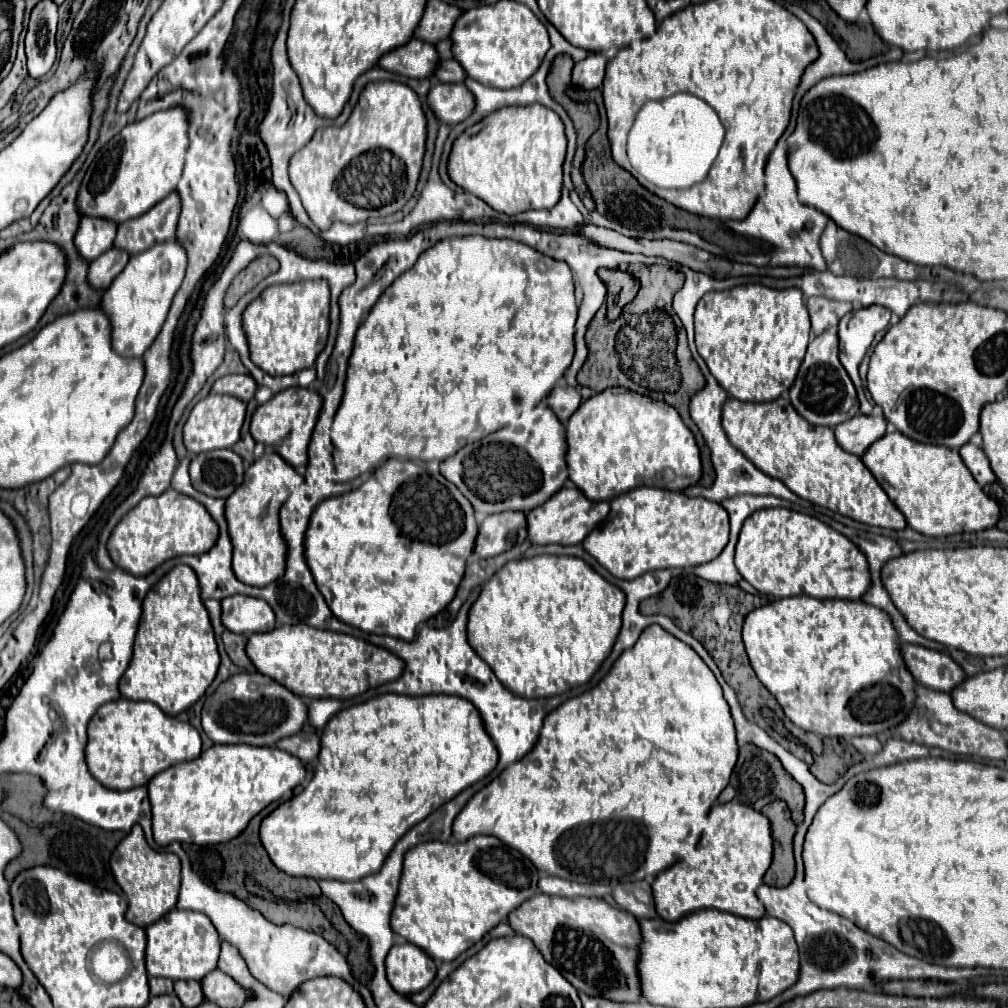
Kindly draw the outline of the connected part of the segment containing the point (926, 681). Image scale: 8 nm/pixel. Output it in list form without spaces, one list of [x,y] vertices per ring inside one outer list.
[[[900,645],[900,655],[914,681],[928,689],[950,693],[966,677],[960,665],[946,653],[922,645]]]

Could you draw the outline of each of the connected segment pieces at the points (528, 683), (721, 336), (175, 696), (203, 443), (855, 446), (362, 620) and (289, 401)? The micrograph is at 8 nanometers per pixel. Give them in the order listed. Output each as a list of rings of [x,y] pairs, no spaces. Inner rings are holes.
[[[538,555],[508,561],[492,575],[468,611],[466,633],[470,647],[488,663],[506,689],[526,699],[550,697],[586,683],[598,671],[614,647],[616,633],[622,625],[622,609],[624,593],[602,579],[582,559]]]
[[[758,283],[738,285],[726,291],[712,291],[700,299],[700,305],[694,313],[696,329],[696,347],[700,357],[706,361],[710,373],[716,377],[720,387],[738,401],[774,401],[796,379],[800,363],[808,347],[810,335],[810,317],[798,287],[792,289],[772,289]]]
[[[176,565],[144,597],[134,655],[124,671],[118,689],[126,699],[156,703],[164,713],[178,715],[194,705],[220,665],[214,631],[208,611],[200,599],[196,573],[188,565]]]
[[[210,393],[208,397],[200,399],[184,427],[182,427],[182,437],[184,437],[184,447],[190,453],[204,453],[204,451],[212,451],[212,449],[228,449],[232,447],[238,439],[240,439],[240,427],[244,423],[246,417],[246,403],[236,399],[236,397],[228,397],[228,395],[216,395]]]
[[[854,415],[852,419],[840,423],[834,427],[834,435],[838,445],[854,453],[858,457],[864,455],[864,451],[882,435],[886,433],[886,421],[884,417],[874,417],[874,415]]]
[[[388,459],[358,489],[316,505],[304,533],[304,557],[334,617],[366,633],[412,641],[418,623],[428,621],[454,599],[476,533],[474,509],[456,485],[412,461]]]
[[[288,387],[276,393],[264,405],[256,407],[250,419],[250,433],[256,443],[272,447],[288,465],[304,475],[308,463],[308,441],[312,437],[312,425],[316,425],[316,413],[320,413],[320,397],[316,391]]]

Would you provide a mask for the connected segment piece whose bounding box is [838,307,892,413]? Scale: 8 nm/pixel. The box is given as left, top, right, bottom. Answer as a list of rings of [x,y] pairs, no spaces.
[[[864,307],[856,313],[848,313],[840,319],[838,325],[838,337],[840,337],[840,363],[848,371],[852,383],[856,385],[858,397],[860,397],[860,411],[870,413],[872,405],[864,399],[862,393],[862,381],[858,377],[858,365],[874,341],[874,335],[880,329],[886,329],[890,323],[892,311],[886,307]]]

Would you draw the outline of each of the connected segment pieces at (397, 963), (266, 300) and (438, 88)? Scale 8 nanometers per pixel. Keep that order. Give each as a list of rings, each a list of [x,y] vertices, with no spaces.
[[[398,943],[386,955],[386,979],[396,993],[418,993],[430,985],[434,975],[436,963],[430,957],[424,957],[414,945]]]
[[[324,279],[266,287],[242,313],[252,363],[270,375],[292,375],[314,367],[318,353],[326,345],[328,313],[330,289]]]
[[[436,83],[426,95],[428,107],[440,123],[460,123],[472,113],[472,93],[462,83]]]

